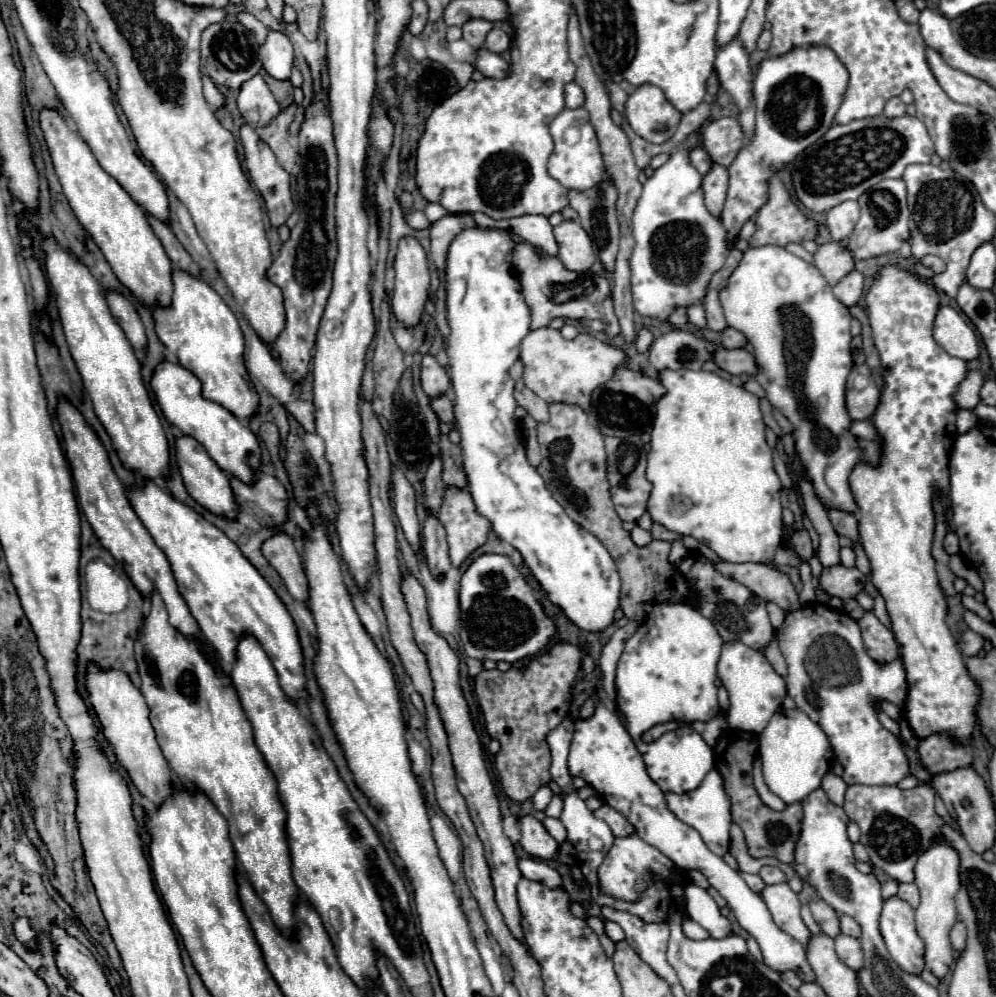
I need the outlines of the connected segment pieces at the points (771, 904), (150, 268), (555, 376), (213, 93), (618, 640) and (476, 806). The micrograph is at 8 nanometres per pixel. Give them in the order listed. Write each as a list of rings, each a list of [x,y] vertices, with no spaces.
[[[779,883],[779,885],[767,885],[759,895],[765,901],[769,913],[773,915],[775,925],[785,933],[789,933],[791,937],[795,937],[801,945],[805,945],[811,937],[811,931],[799,917],[801,903],[797,893],[793,893],[787,883]]]
[[[41,109],[41,131],[55,167],[55,173],[63,185],[63,193],[77,215],[79,223],[87,229],[93,241],[103,251],[105,259],[113,267],[119,281],[133,291],[145,305],[159,301],[169,305],[171,301],[171,261],[163,251],[163,245],[151,231],[145,211],[127,195],[127,191],[97,163],[83,137],[73,131],[73,125],[57,109]]]
[[[541,327],[529,331],[521,343],[521,361],[525,365],[523,379],[531,391],[535,391],[547,403],[571,403],[589,411],[591,393],[597,385],[611,379],[613,371],[625,363],[625,353],[615,349],[589,333],[581,333],[567,341],[557,329]]]
[[[203,75],[203,95],[205,95],[205,99],[207,99],[207,103],[213,107],[213,109],[217,109],[217,107],[221,107],[223,105],[223,95],[221,95],[221,91],[215,87],[215,83],[207,77],[207,75]]]
[[[629,621],[625,627],[621,627],[613,633],[613,637],[607,641],[607,645],[601,651],[599,667],[601,667],[601,673],[603,673],[603,691],[613,701],[615,701],[615,667],[617,667],[617,661],[623,653],[625,641],[635,633],[637,627],[639,627],[637,621]]]
[[[405,571],[401,587],[403,587],[403,595],[405,595],[405,601],[407,601],[407,607],[409,607],[409,613],[411,613],[411,625],[413,625],[413,631],[415,631],[415,641],[421,647],[421,651],[425,653],[429,669],[431,669],[431,677],[433,677],[433,685],[435,685],[435,703],[441,711],[441,719],[443,719],[445,731],[449,735],[449,749],[451,749],[451,755],[453,755],[455,771],[459,775],[459,791],[463,793],[463,797],[467,801],[471,819],[477,827],[477,833],[479,833],[483,845],[485,845],[485,859],[487,859],[489,869],[491,869],[491,879],[493,879],[493,887],[495,887],[495,901],[497,901],[513,937],[523,941],[521,911],[517,907],[517,895],[515,895],[515,885],[521,879],[521,871],[517,869],[517,857],[515,857],[515,851],[513,851],[513,843],[503,833],[503,819],[501,819],[501,811],[499,811],[499,801],[495,797],[493,783],[491,783],[489,773],[487,773],[485,763],[483,763],[481,743],[479,743],[479,737],[473,729],[467,701],[465,701],[463,691],[459,687],[459,659],[457,659],[455,651],[447,645],[447,641],[431,629],[429,617],[427,617],[427,611],[425,611],[427,599],[425,599],[423,587],[417,583],[417,579],[411,577]]]

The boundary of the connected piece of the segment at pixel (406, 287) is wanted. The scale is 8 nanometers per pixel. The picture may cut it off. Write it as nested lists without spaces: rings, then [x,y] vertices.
[[[403,237],[395,255],[395,291],[391,299],[393,313],[407,327],[415,327],[429,295],[427,255],[415,237]]]

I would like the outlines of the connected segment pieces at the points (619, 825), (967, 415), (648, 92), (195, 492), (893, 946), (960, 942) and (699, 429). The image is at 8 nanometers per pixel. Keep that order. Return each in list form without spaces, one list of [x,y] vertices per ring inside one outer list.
[[[609,805],[599,807],[597,811],[593,811],[593,815],[597,819],[603,819],[611,827],[611,831],[613,831],[615,837],[629,837],[629,835],[635,833],[635,829],[631,827],[631,823],[623,815],[619,815],[613,807],[609,807]]]
[[[967,409],[957,411],[957,431],[959,433],[967,433],[975,423],[977,423],[977,415],[973,411],[967,411]]]
[[[641,85],[629,95],[625,117],[639,137],[657,145],[671,139],[681,121],[681,113],[655,85]]]
[[[189,435],[177,437],[175,439],[175,459],[177,459],[177,465],[179,465],[179,473],[183,477],[185,489],[189,491],[189,495],[199,505],[203,505],[205,509],[209,509],[215,515],[225,515],[225,517],[237,515],[233,491],[229,487],[229,475],[225,475],[225,471],[219,469],[219,465],[207,455],[207,451],[203,449],[203,445],[199,441],[195,441]]]
[[[897,895],[885,899],[879,925],[891,959],[903,971],[919,975],[925,967],[923,941],[915,931],[915,911],[911,905]]]
[[[957,921],[951,929],[951,945],[957,951],[961,951],[965,947],[965,925],[961,921]]]
[[[679,369],[679,371],[659,371],[659,381],[667,389],[667,393],[657,401],[657,413],[653,421],[653,431],[651,431],[651,449],[647,452],[646,477],[653,483],[653,489],[647,503],[647,513],[651,519],[665,529],[679,533],[679,535],[689,535],[695,537],[703,543],[707,543],[723,561],[729,563],[763,563],[767,565],[769,559],[775,555],[775,551],[783,545],[783,505],[781,505],[781,491],[783,483],[775,471],[773,465],[773,451],[765,441],[765,423],[763,415],[759,409],[759,397],[749,393],[747,389],[733,385],[731,381],[719,377],[717,373],[709,371],[689,371],[689,369]]]

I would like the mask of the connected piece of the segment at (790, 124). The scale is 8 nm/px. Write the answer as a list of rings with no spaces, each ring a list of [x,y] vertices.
[[[797,47],[783,57],[769,57],[759,65],[753,83],[757,105],[755,137],[735,157],[729,171],[729,191],[721,225],[727,229],[727,243],[739,239],[739,231],[767,199],[767,179],[791,163],[803,149],[815,143],[833,123],[835,111],[847,89],[847,71],[827,47]]]

